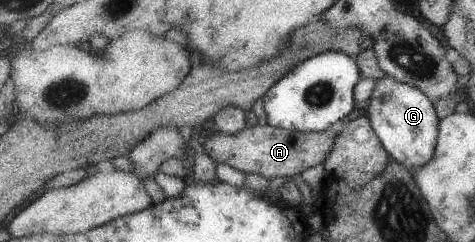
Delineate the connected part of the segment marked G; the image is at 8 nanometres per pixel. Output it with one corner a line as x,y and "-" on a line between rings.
390,75
376,81
369,100
367,115
370,116
378,139
391,157
413,171
428,165
436,155
442,120
442,116
436,111
435,101
423,90
398,81

